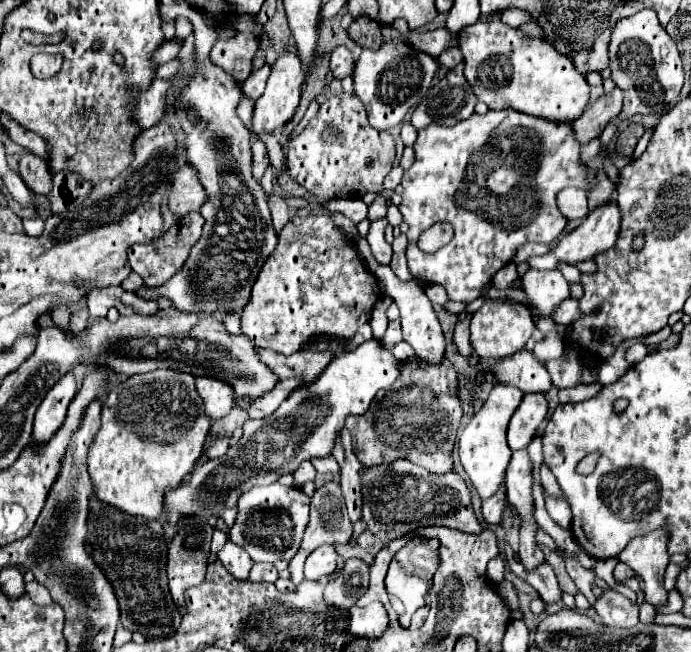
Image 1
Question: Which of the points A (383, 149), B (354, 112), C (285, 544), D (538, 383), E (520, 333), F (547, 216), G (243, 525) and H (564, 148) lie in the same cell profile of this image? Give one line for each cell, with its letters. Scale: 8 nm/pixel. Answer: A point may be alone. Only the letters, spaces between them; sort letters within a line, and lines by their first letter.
A B
C G
D
E
F H

